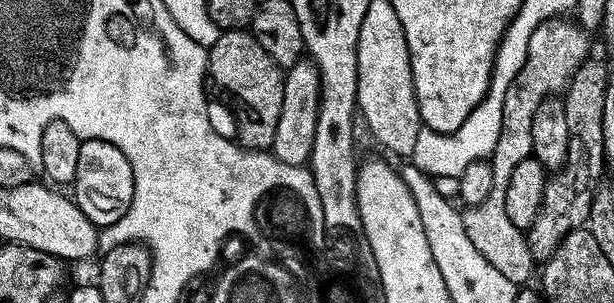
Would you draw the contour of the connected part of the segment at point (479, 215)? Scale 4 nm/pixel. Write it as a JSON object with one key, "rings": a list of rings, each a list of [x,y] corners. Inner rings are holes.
{"rings":[[[565,16],[551,17],[549,21],[540,23],[536,31],[528,39],[528,55],[524,67],[512,79],[512,87],[508,87],[508,95],[504,95],[504,111],[500,123],[500,139],[496,139],[494,156],[489,158],[492,167],[492,191],[488,191],[488,199],[479,205],[471,205],[462,213],[464,231],[468,231],[468,239],[508,279],[515,287],[527,284],[530,276],[535,276],[536,262],[532,255],[523,230],[508,219],[508,211],[504,208],[504,191],[508,191],[508,179],[512,170],[520,164],[520,159],[532,156],[532,115],[536,115],[536,107],[544,103],[546,97],[561,94],[569,85],[572,75],[583,61],[591,56],[591,34]]]}

